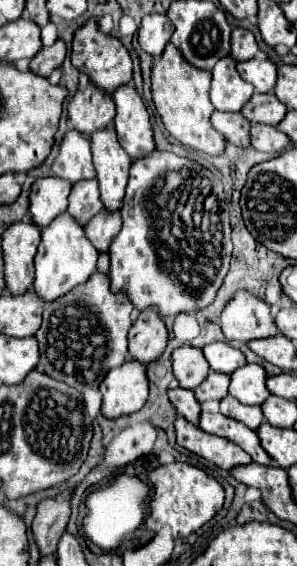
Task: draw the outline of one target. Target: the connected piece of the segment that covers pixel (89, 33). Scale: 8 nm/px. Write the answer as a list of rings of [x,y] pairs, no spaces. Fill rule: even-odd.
[[[93,18],[75,32],[71,62],[73,62],[73,66],[79,72],[87,74],[87,78],[99,90],[103,90],[105,94],[113,94],[119,86],[125,86],[131,80],[131,66],[133,66],[133,62],[131,62],[131,56],[129,56],[127,48],[117,38],[101,34],[97,30],[97,20],[93,20]]]

